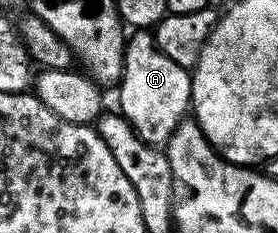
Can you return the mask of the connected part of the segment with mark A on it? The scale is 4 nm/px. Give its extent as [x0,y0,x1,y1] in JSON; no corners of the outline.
[116,29,192,149]

